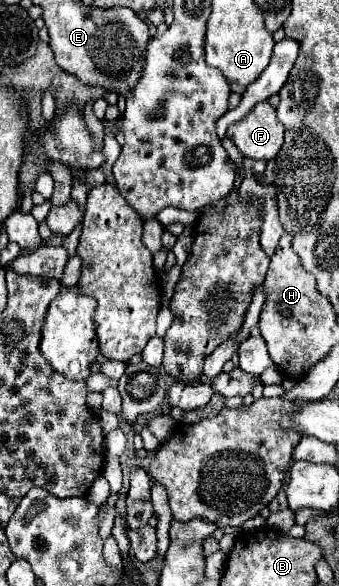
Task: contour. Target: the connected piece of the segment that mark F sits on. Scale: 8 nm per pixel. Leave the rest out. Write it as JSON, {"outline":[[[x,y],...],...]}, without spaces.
{"outline":[[[260,102],[242,122],[228,128],[226,136],[236,144],[242,156],[254,160],[272,160],[284,142],[284,126],[276,118],[270,102]]]}

